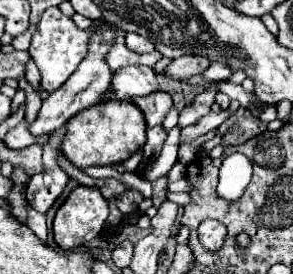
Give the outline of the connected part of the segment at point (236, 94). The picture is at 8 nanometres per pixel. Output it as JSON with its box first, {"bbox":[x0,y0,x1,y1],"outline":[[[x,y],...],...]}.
{"bbox":[219,82,257,108],"outline":[[[221,82],[219,84],[219,90],[225,92],[225,94],[229,94],[232,100],[239,100],[241,106],[245,106],[245,108],[249,108],[249,102],[251,100],[257,100],[257,96],[255,94],[249,94],[249,92],[244,90],[243,86],[233,86],[229,82]]]}

